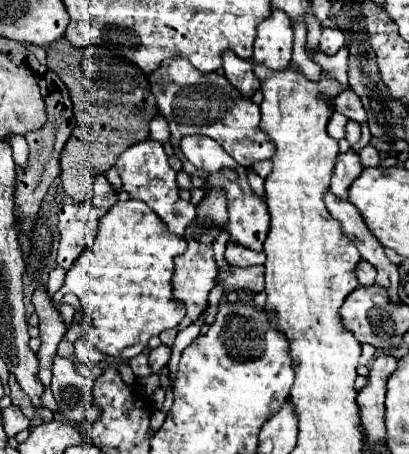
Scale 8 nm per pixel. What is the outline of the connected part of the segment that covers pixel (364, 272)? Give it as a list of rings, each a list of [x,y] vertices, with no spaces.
[[[360,261],[358,269],[356,269],[356,275],[358,275],[358,281],[362,287],[368,287],[368,285],[374,285],[374,279],[376,279],[376,271],[370,263],[366,261]]]

